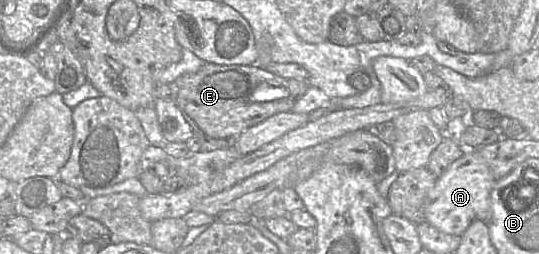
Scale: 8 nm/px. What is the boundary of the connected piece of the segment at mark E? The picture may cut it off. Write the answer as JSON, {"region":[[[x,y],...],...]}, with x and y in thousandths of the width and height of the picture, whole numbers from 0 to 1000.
{"region":[[[378,244],[365,283],[341,291],[319,323],[317,354],[319,394],[347,445],[378,531],[430,551],[505,453],[538,441],[571,339],[568,315],[525,307],[481,256]]]}

